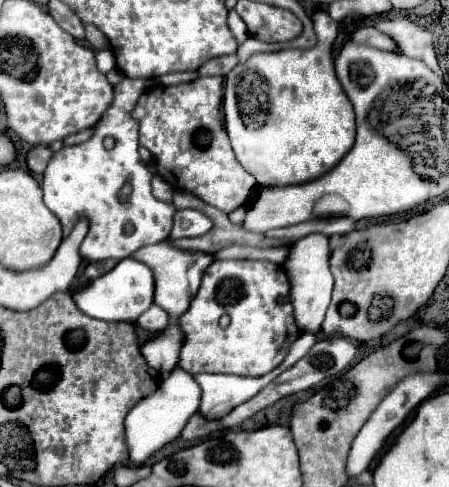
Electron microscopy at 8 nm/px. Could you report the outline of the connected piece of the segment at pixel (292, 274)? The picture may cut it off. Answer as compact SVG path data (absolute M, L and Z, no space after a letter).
M310 234L304 236L302 240L298 240L288 254L288 260L284 262L284 270L288 272L290 278L290 296L288 300L292 300L292 308L294 308L294 318L296 318L296 326L302 332L320 332L320 326L324 322L328 304L330 304L330 296L332 296L332 288L334 288L334 280L332 280L332 272L330 272L330 240L324 234Z

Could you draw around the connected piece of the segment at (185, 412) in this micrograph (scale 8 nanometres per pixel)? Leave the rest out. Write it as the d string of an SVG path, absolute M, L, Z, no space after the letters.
M174 368L166 380L162 380L160 388L140 400L126 416L126 444L132 466L140 466L154 452L158 452L168 442L176 440L186 426L188 418L198 410L200 404L200 386L194 376L184 372L182 368Z

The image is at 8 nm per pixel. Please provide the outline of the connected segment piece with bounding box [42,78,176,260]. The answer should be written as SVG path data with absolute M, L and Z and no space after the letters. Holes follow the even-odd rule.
M124 78L120 84L116 84L112 104L108 106L108 112L104 112L104 116L100 118L100 122L94 126L92 138L76 146L64 146L52 156L48 168L44 170L44 202L60 218L64 234L72 232L72 228L82 218L86 218L90 224L88 236L84 238L80 248L80 254L86 260L124 260L138 248L156 244L170 236L176 208L174 204L162 202L152 196L152 172L140 162L138 156L138 124L132 118L132 108L136 106L136 100L144 94L146 84L148 80L132 78ZM106 136L116 138L112 150L106 150L102 144ZM126 182L132 184L132 194L128 202L122 202L118 192ZM128 222L134 224L132 234L126 234L124 230Z

